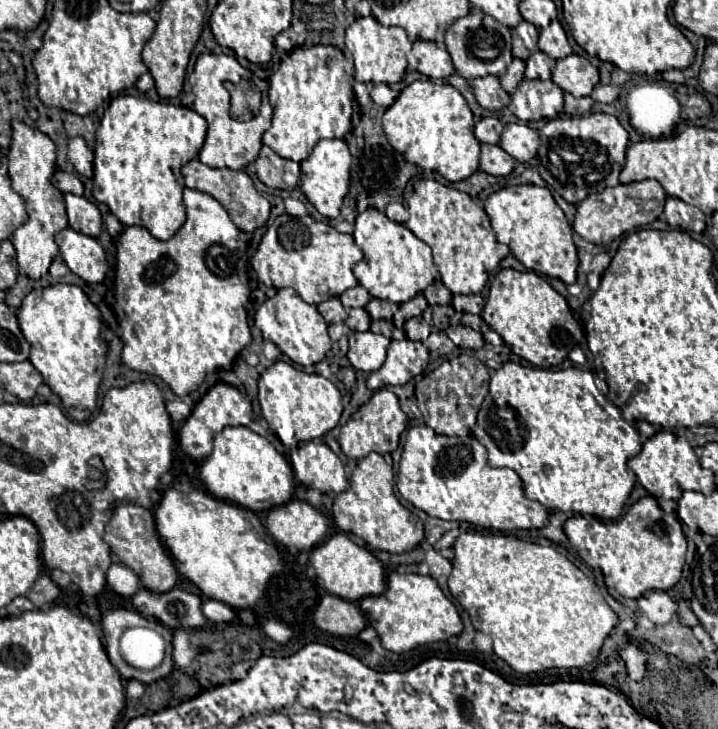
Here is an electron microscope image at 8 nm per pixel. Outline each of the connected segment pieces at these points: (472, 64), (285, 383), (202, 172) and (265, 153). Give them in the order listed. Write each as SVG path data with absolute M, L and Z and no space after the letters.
M473 7L469 15L457 19L445 33L445 47L453 59L457 75L465 79L485 77L485 75L503 75L511 65L511 29L495 21L491 15L485 15L481 9Z
M277 361L259 377L259 405L269 429L277 433L283 445L291 447L301 441L323 437L331 431L341 417L343 403L339 389L317 373L305 373L291 363Z
M193 159L193 161L189 161L189 163L185 163L185 165L181 167L181 175L183 175L185 187L199 189L199 191L205 191L205 193L213 195L213 197L229 211L231 221L233 221L241 231L255 231L257 227L261 227L261 225L269 219L271 205L269 205L269 201L267 201L261 193L257 193L251 177L249 177L245 171L213 169L213 167L203 165L199 159Z
M263 145L259 157L255 159L255 173L259 181L265 183L267 187L285 189L285 191L293 191L301 177L299 163L279 157L267 145Z

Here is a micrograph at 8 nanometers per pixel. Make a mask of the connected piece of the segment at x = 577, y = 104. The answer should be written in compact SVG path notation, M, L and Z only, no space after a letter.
M565 95L565 113L567 115L585 115L591 111L591 105L595 101L591 97L573 97L573 95Z

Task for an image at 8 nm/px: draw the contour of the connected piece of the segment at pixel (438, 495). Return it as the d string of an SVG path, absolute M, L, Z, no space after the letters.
M417 425L407 431L397 489L405 501L431 517L467 521L485 529L541 529L549 517L541 503L525 497L523 481L513 469L495 469L489 465L487 449L473 435L445 437L427 425Z

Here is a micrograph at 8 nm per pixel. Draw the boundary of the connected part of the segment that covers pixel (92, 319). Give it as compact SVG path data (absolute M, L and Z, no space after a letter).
M55 283L33 289L17 309L19 327L31 345L29 361L43 375L43 381L63 401L65 411L85 421L97 407L97 391L105 367L107 343L101 339L101 311L77 285Z

